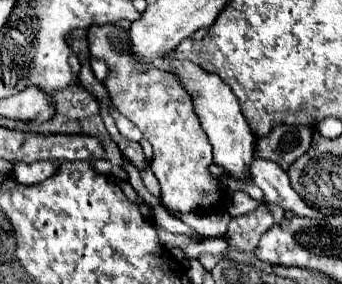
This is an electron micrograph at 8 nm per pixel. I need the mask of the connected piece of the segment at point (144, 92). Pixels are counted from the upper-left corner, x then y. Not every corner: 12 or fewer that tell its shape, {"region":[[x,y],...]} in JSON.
{"region":[[88,27],[116,109],[152,143],[170,211],[214,209],[212,145],[166,69],[128,29]]}

